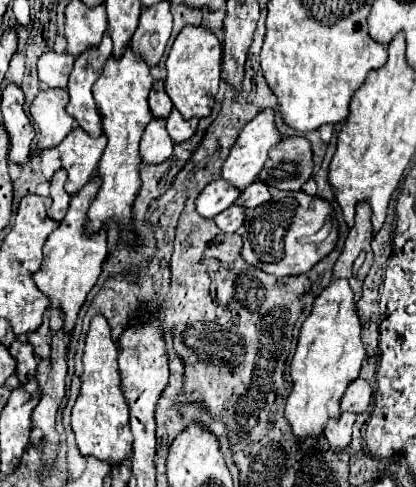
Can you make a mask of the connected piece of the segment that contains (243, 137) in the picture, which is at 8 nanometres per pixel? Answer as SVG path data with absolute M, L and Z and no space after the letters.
M271 108L261 110L261 112L241 130L237 142L235 142L233 148L231 148L229 158L227 158L225 164L223 164L221 178L225 178L227 182L231 182L233 186L237 186L237 188L241 188L241 190L247 188L251 182L257 180L259 172L263 170L263 166L265 166L265 162L267 162L267 158L269 158L269 150L271 150L275 144L279 144L281 138L283 138L283 136L281 136L281 132L279 132L279 128L275 126L275 110L271 110Z

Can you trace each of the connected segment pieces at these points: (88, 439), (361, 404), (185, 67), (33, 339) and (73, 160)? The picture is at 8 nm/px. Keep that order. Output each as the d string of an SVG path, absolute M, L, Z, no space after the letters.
M97 314L91 320L85 354L83 354L83 374L81 374L81 394L71 412L71 428L75 432L77 446L81 454L95 456L99 460L111 460L113 466L121 464L125 454L131 450L131 430L129 430L129 406L121 390L121 372L117 366L119 346L111 338L111 326L105 316Z
M363 378L353 380L353 384L349 384L343 400L341 400L341 410L351 410L351 412L365 412L369 406L369 400L373 396L371 384Z
M187 24L175 38L173 48L167 56L167 78L165 78L165 92L171 98L173 106L179 110L177 112L173 108L171 116L167 118L167 132L173 138L173 142L189 140L189 136L193 136L197 128L197 118L209 116L213 108L213 98L219 90L221 60L223 60L221 40L203 26Z
M45 314L43 324L41 324L35 332L29 332L29 338L27 338L27 340L33 344L35 354L37 354L37 356L41 356L41 358L47 358L47 356L49 356L49 352L51 352L49 332L51 332L51 328L49 328L49 316Z
M75 126L59 144L63 168L69 172L69 180L65 184L65 190L69 194L79 192L95 174L105 144L107 144L105 134L93 138L85 134L85 130L81 130L79 126Z

